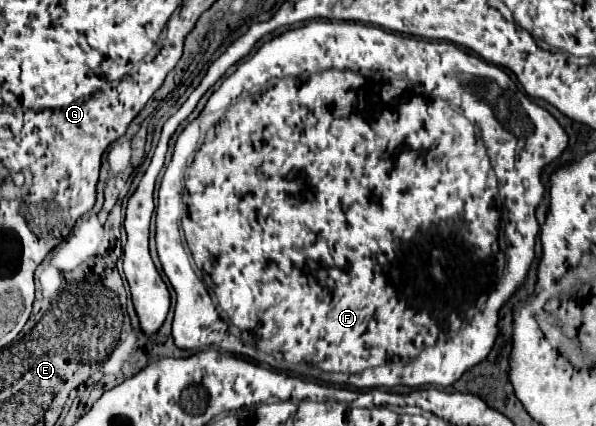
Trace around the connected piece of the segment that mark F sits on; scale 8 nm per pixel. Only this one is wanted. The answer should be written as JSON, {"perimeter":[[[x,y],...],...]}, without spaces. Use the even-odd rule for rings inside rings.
{"perimeter":[[[309,21],[309,23],[307,23],[307,25],[301,25],[301,27],[297,27],[297,29],[289,29],[289,31],[285,31],[285,33],[279,33],[279,35],[275,35],[275,37],[273,37],[273,39],[271,39],[271,41],[267,41],[267,43],[263,43],[263,45],[261,45],[261,47],[259,47],[259,49],[257,49],[257,53],[255,53],[255,55],[253,55],[253,57],[249,57],[249,59],[247,59],[247,61],[243,61],[243,63],[241,63],[241,65],[239,65],[239,67],[237,67],[237,71],[235,71],[235,73],[231,73],[231,75],[229,75],[229,77],[225,77],[225,79],[223,79],[223,83],[221,83],[221,87],[219,87],[219,89],[217,89],[217,91],[213,91],[213,93],[211,93],[211,97],[209,97],[209,101],[207,101],[207,103],[205,103],[205,107],[203,107],[203,111],[201,111],[201,115],[199,115],[199,117],[197,117],[197,119],[193,119],[193,121],[191,121],[191,123],[189,123],[189,125],[187,125],[187,127],[185,127],[185,129],[183,129],[183,131],[181,131],[181,133],[179,133],[179,137],[177,137],[177,143],[175,143],[175,155],[173,155],[173,157],[171,157],[171,163],[169,163],[169,165],[167,165],[167,171],[165,171],[165,175],[163,175],[163,181],[161,181],[161,187],[159,187],[159,205],[157,205],[157,209],[156,209],[156,235],[155,235],[155,241],[156,241],[156,247],[157,247],[157,253],[159,253],[159,261],[161,261],[161,267],[163,267],[163,271],[165,271],[165,275],[167,275],[167,279],[169,279],[169,281],[171,281],[171,285],[173,285],[173,289],[175,289],[175,293],[177,293],[177,305],[175,305],[175,319],[173,319],[173,339],[175,339],[175,345],[177,345],[177,347],[179,347],[179,349],[205,349],[205,347],[217,347],[217,349],[221,349],[221,351],[225,351],[225,353],[235,353],[235,355],[245,355],[245,357],[249,357],[249,359],[253,359],[253,361],[259,361],[259,363],[271,363],[271,367],[277,367],[277,369],[283,369],[283,361],[285,361],[285,363],[289,363],[289,365],[309,365],[309,367],[317,367],[317,369],[319,369],[319,371],[323,371],[323,373],[347,373],[347,375],[359,375],[359,373],[365,373],[365,371],[367,371],[367,370],[368,370],[368,377],[371,377],[371,373],[369,373],[369,371],[371,371],[371,369],[377,369],[377,381],[375,381],[375,383],[365,383],[365,387],[371,387],[371,388],[372,388],[372,387],[399,387],[399,385],[405,385],[405,387],[411,387],[411,389],[417,389],[417,387],[423,387],[423,385],[439,385],[439,387],[449,387],[449,385],[453,385],[453,383],[455,383],[455,381],[459,381],[459,379],[461,379],[461,375],[463,375],[463,373],[465,373],[465,371],[469,371],[469,369],[471,369],[471,367],[475,367],[475,365],[477,365],[477,363],[479,363],[479,361],[485,361],[485,359],[487,359],[487,353],[489,353],[489,351],[491,351],[491,349],[493,349],[493,345],[495,345],[495,341],[497,341],[497,337],[499,337],[499,311],[501,311],[501,307],[503,307],[503,305],[505,305],[505,303],[507,303],[507,301],[509,301],[509,299],[511,299],[511,297],[513,297],[513,295],[515,295],[515,293],[517,293],[517,289],[519,289],[519,287],[523,287],[523,283],[525,283],[525,279],[527,279],[527,273],[529,273],[529,269],[531,269],[531,265],[533,265],[533,259],[535,259],[535,257],[531,257],[531,255],[535,255],[535,241],[537,241],[537,236],[538,236],[538,235],[539,235],[539,233],[531,233],[531,225],[535,225],[535,221],[531,221],[531,205],[527,205],[527,175],[529,175],[529,169],[530,169],[530,168],[532,168],[532,167],[533,167],[533,169],[534,169],[534,170],[535,170],[535,173],[543,173],[543,168],[542,168],[542,169],[541,169],[541,167],[540,167],[540,166],[541,166],[541,165],[540,165],[540,164],[545,164],[545,165],[547,165],[547,164],[548,164],[548,165],[549,165],[549,164],[550,164],[550,163],[552,163],[552,162],[553,162],[553,161],[554,161],[554,160],[556,160],[556,159],[559,159],[559,155],[563,155],[563,151],[565,151],[565,149],[567,149],[567,145],[569,145],[569,137],[567,137],[567,133],[565,133],[565,131],[563,131],[563,129],[561,129],[561,125],[559,125],[559,123],[557,123],[557,119],[555,119],[555,117],[553,117],[553,115],[551,115],[551,113],[549,113],[549,111],[545,111],[545,109],[543,109],[543,107],[539,107],[539,105],[537,105],[537,103],[533,103],[533,101],[531,101],[531,99],[529,99],[529,97],[527,97],[527,95],[525,95],[525,93],[523,93],[523,91],[521,91],[521,89],[519,89],[519,87],[517,87],[517,85],[515,85],[515,83],[503,83],[503,79],[511,79],[511,77],[509,77],[509,75],[507,75],[507,73],[505,73],[505,71],[503,71],[503,69],[499,69],[499,67],[495,67],[495,65],[491,65],[491,63],[485,63],[485,61],[483,61],[483,59],[479,59],[479,57],[475,57],[475,55],[469,55],[469,53],[465,53],[465,51],[463,51],[463,49],[459,49],[459,46],[458,46],[458,45],[455,45],[455,44],[454,44],[454,43],[451,43],[451,42],[448,42],[448,41],[427,41],[427,39],[415,39],[415,37],[403,37],[403,35],[400,35],[400,34],[398,34],[398,33],[395,33],[395,32],[392,32],[392,31],[389,31],[389,30],[387,30],[387,29],[383,29],[383,27],[379,27],[379,26],[375,26],[375,25],[363,25],[363,23],[337,23],[337,21]],[[412,82],[415,82],[415,83],[418,83],[418,84],[419,84],[419,85],[422,85],[422,86],[423,86],[423,89],[425,89],[425,91],[427,91],[427,93],[433,93],[433,95],[437,95],[437,97],[427,97],[427,93],[419,93],[419,91],[417,91],[417,87],[413,87],[413,85],[411,85],[411,84],[412,84]],[[504,201],[505,201],[505,205],[507,205],[507,211],[509,211],[509,213],[510,213],[510,214],[508,214],[508,215],[509,215],[509,217],[511,217],[511,225],[507,225],[507,227],[504,227],[504,238],[505,238],[505,240],[506,240],[506,242],[507,242],[507,255],[505,255],[505,251],[503,251],[503,247],[501,247],[501,213],[497,213],[497,211],[499,211],[499,207],[501,207],[501,202],[504,202]],[[209,289],[213,289],[213,291],[215,291],[215,295],[217,295],[217,303],[219,303],[219,307],[221,307],[221,311],[223,311],[223,313],[225,313],[225,315],[221,315],[221,313],[219,313],[219,311],[217,311],[217,307],[215,307],[215,303],[213,303],[213,299],[211,299],[211,295],[209,295]],[[229,321],[231,321],[231,323],[233,323],[233,325],[235,325],[235,327],[237,327],[237,331],[231,331],[231,329],[229,329]]]}

